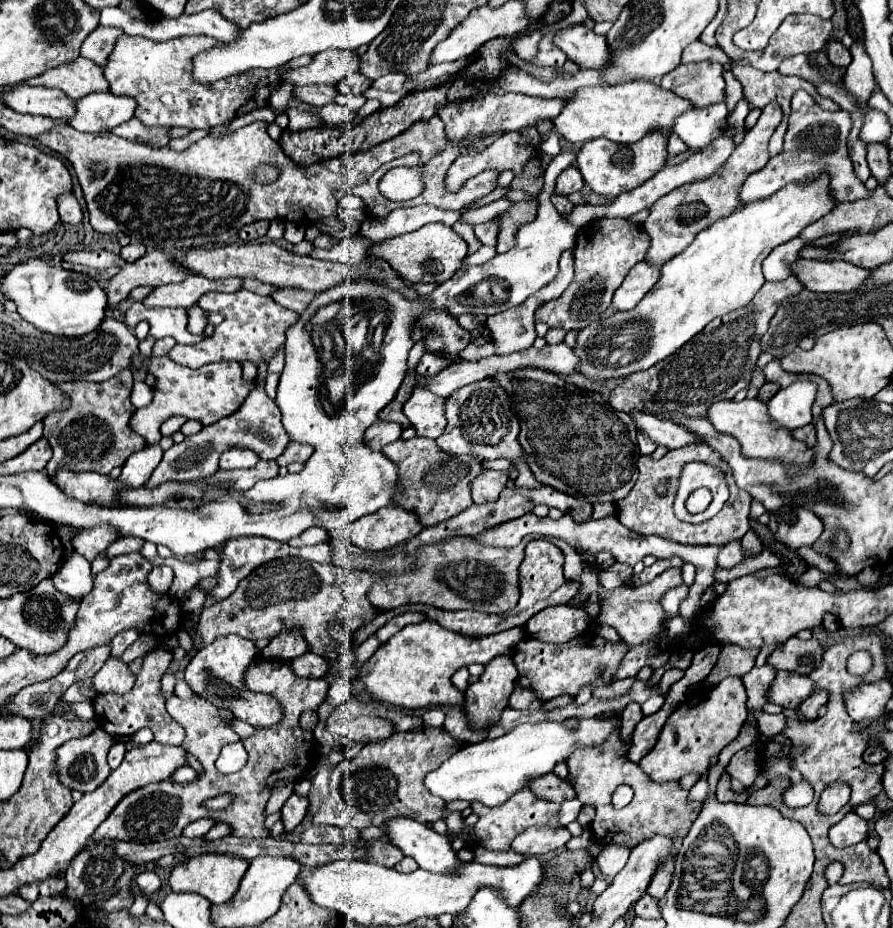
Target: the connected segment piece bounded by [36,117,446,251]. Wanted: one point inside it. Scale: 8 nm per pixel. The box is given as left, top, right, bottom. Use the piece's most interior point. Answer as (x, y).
(165, 199)

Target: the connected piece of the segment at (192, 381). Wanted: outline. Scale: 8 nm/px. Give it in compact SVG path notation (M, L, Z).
M150 357L148 373L156 377L154 399L150 405L136 409L130 419L130 429L146 439L147 444L158 444L162 435L160 427L172 415L184 415L188 419L198 419L202 425L212 425L214 421L232 415L244 403L246 395L256 387L254 381L242 377L242 365L234 361L208 363L200 369L188 369L172 363L168 357Z

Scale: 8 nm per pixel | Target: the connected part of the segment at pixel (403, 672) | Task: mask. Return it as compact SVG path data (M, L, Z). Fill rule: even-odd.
M424 619L414 625L406 625L400 633L390 637L378 647L378 651L360 669L360 681L366 691L384 703L422 709L422 707L454 707L464 703L464 693L452 687L450 677L456 669L472 663L488 663L496 655L508 655L516 643L524 637L524 629L508 629L496 635L482 635L470 639L470 635L454 635L432 619Z

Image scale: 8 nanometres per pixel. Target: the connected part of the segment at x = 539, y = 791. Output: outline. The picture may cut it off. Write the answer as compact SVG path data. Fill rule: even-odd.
M554 773L542 775L542 777L538 777L538 779L530 779L528 787L530 787L530 791L534 791L534 795L538 795L540 799L554 801L554 803L564 803L564 801L576 797L574 787L572 787L566 779L558 779Z

